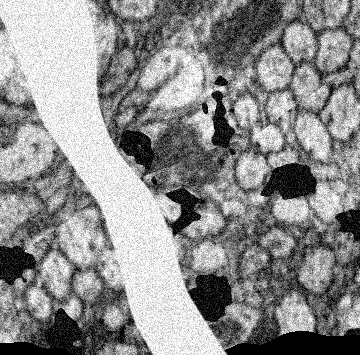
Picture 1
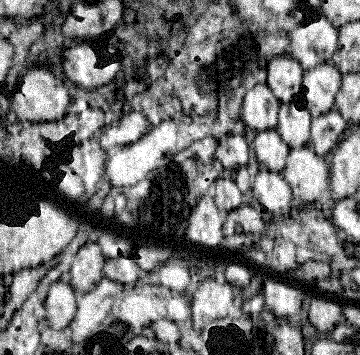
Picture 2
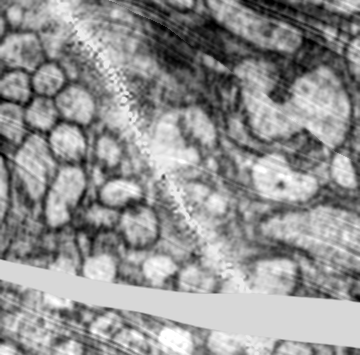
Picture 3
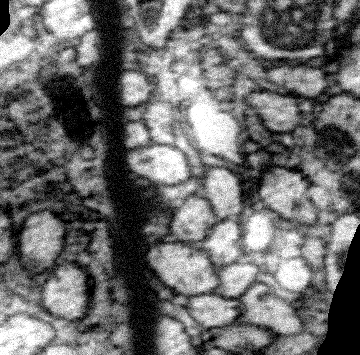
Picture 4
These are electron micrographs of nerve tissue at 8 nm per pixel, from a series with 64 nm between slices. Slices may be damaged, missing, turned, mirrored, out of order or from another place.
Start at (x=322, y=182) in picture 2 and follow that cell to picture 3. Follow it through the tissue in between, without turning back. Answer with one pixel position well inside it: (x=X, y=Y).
(x=35, y=164)

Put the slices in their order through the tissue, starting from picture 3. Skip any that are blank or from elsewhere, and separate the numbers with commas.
3, 1, 2, 4

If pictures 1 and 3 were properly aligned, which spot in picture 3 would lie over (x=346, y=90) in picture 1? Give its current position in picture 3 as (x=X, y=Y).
(x=32, y=131)

